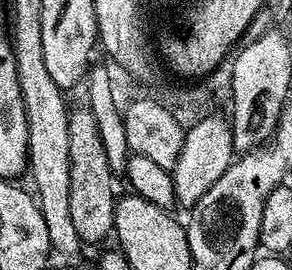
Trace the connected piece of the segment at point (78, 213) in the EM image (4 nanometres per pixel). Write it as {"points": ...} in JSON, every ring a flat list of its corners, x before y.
{"points":[[88,106,73,107,68,114,68,129,70,130,70,219,74,222,74,230,78,230,78,238,85,245,96,244,113,235,116,226,116,201,118,191,112,185,114,175,106,158,106,149,99,136,98,122]]}

